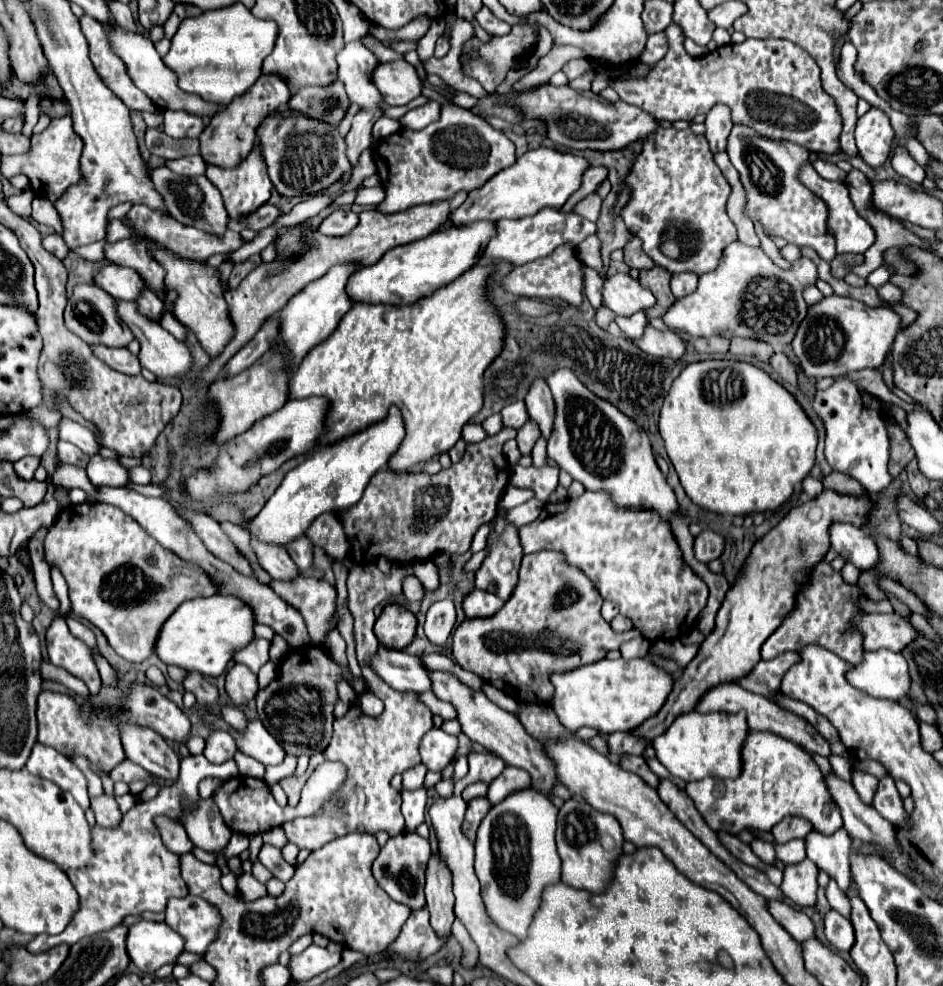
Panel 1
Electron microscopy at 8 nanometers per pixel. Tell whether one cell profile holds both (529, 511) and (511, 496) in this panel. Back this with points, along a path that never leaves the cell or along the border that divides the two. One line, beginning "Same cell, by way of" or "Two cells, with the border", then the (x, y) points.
Two cells, with the border (505, 511), (509, 510), (510, 508), (515, 508), (516, 506), (522, 505), (523, 503), (529, 501), (534, 497)

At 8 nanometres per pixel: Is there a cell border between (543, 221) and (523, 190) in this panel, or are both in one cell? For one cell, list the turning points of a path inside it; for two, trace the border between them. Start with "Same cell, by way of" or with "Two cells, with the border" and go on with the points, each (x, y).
Two cells, with the border (495, 223), (503, 219), (526, 219), (528, 216), (533, 216), (542, 211), (542, 208), (561, 209)

